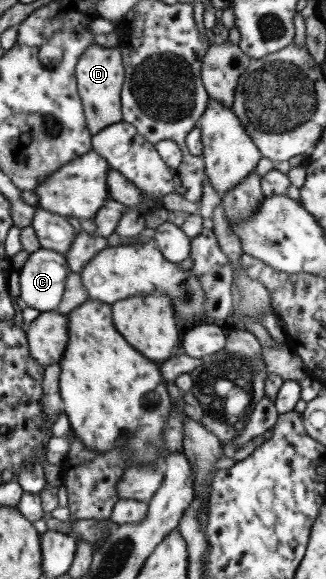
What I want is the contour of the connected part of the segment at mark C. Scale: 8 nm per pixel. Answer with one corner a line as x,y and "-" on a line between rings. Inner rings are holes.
42,248
34,251
17,274
24,306
39,312
55,311
65,293
65,281
73,273
65,253

